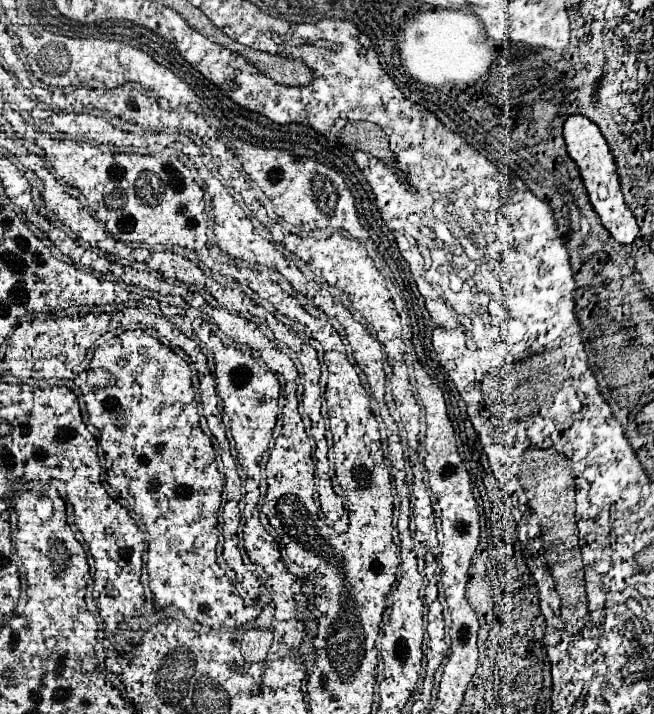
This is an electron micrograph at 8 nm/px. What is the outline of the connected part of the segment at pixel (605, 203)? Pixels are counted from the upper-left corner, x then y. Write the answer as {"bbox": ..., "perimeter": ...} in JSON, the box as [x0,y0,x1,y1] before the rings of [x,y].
{"bbox":[564,114,638,244],"perimeter":[[[580,114],[570,116],[564,122],[564,140],[568,146],[568,156],[578,166],[580,178],[590,196],[590,204],[592,204],[594,212],[600,216],[602,226],[610,232],[610,236],[618,244],[632,244],[634,238],[638,236],[638,224],[636,224],[636,218],[632,216],[632,212],[628,210],[628,206],[624,204],[618,174],[616,174],[616,162],[608,150],[604,136],[600,134],[598,126],[594,122],[590,122],[586,116],[580,116]]]}

